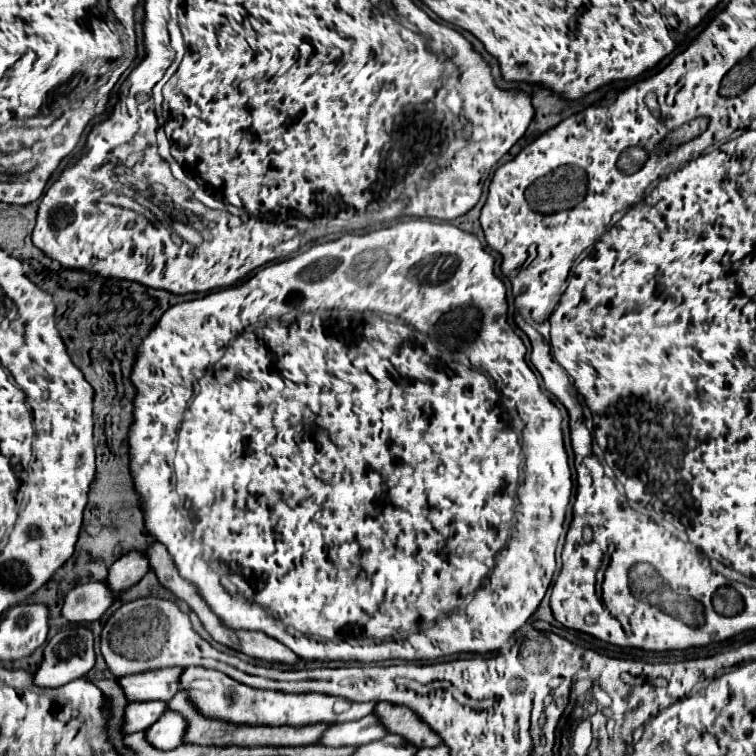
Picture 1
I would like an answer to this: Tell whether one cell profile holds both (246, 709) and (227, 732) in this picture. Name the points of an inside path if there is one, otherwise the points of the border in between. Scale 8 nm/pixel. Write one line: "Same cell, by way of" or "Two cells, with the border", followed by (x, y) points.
Two cells, with the border (197, 707), (200, 712), (204, 713), (204, 716), (226, 720), (226, 722), (232, 722), (232, 724), (282, 726)

